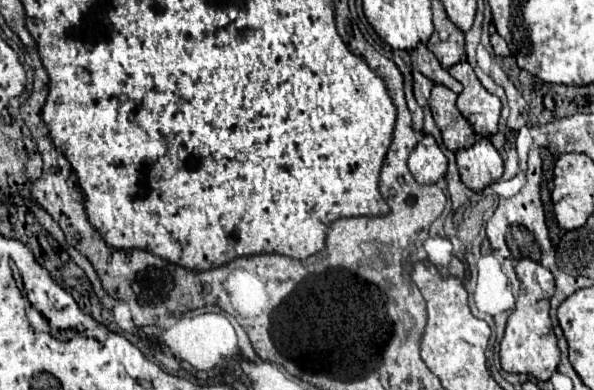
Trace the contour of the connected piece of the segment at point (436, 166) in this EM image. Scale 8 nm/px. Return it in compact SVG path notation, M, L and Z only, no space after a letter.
M424 136L408 158L408 168L418 184L436 184L448 170L448 160L432 136Z

